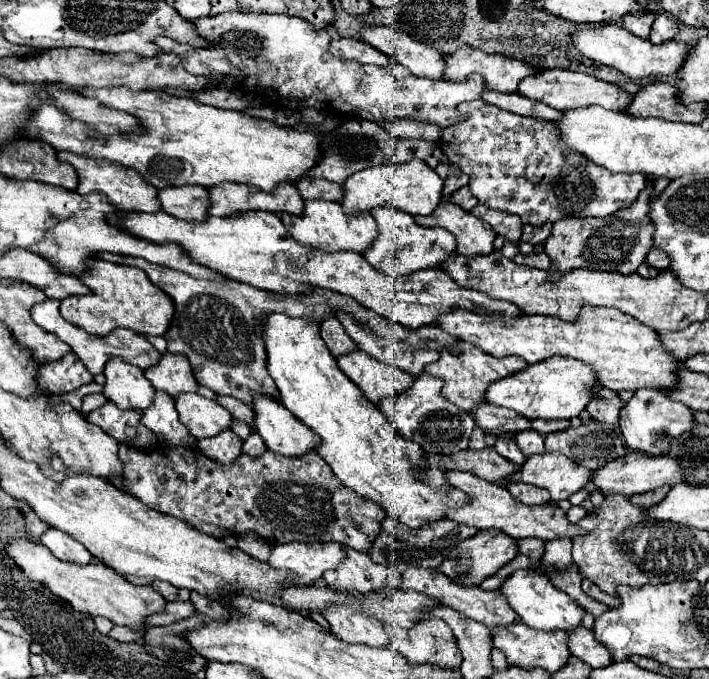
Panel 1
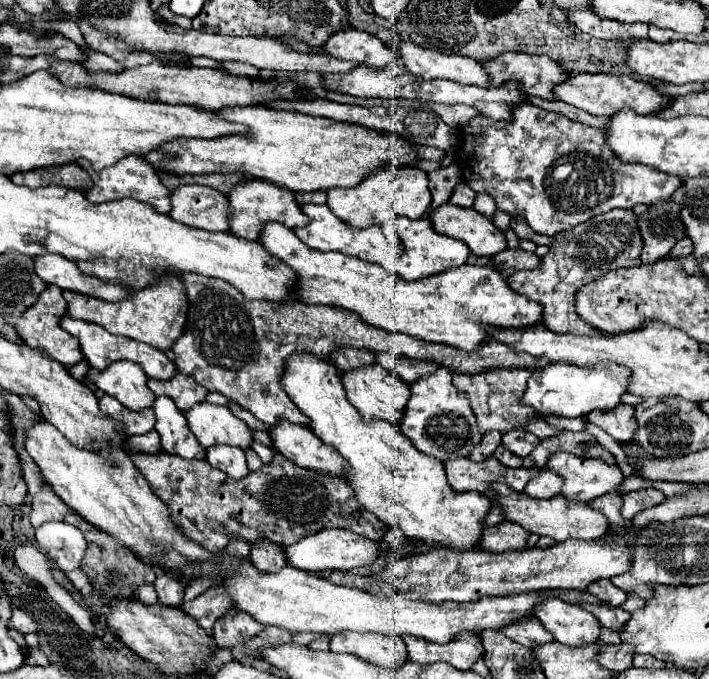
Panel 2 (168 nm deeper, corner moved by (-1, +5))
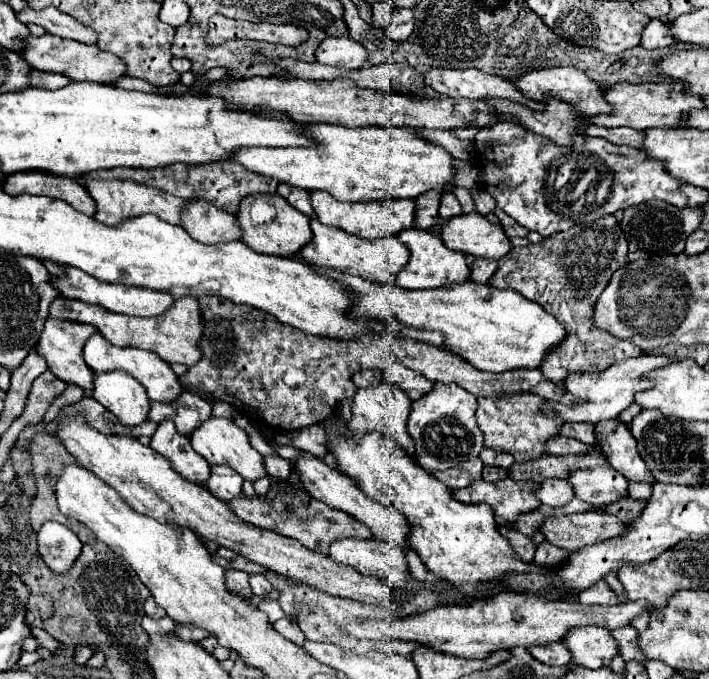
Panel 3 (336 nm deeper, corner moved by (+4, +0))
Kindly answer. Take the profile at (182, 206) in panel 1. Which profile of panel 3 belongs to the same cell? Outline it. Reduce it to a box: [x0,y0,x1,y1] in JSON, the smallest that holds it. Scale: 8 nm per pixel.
[180,199,240,245]

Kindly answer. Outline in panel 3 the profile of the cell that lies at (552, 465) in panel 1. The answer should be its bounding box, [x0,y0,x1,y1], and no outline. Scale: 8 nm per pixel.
[568,465,628,507]

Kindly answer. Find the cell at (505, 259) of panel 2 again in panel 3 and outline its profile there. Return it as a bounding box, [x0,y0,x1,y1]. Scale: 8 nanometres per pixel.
[472,259,498,283]

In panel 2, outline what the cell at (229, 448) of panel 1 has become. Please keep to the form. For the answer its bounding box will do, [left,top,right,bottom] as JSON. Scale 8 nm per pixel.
[207,446,249,480]

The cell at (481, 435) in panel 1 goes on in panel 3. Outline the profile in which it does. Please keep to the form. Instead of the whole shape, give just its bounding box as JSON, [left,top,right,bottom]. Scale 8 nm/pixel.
[434,459,482,489]

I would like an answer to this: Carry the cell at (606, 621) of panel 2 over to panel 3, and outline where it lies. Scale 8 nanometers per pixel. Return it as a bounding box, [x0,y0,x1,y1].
[612,625,646,663]

